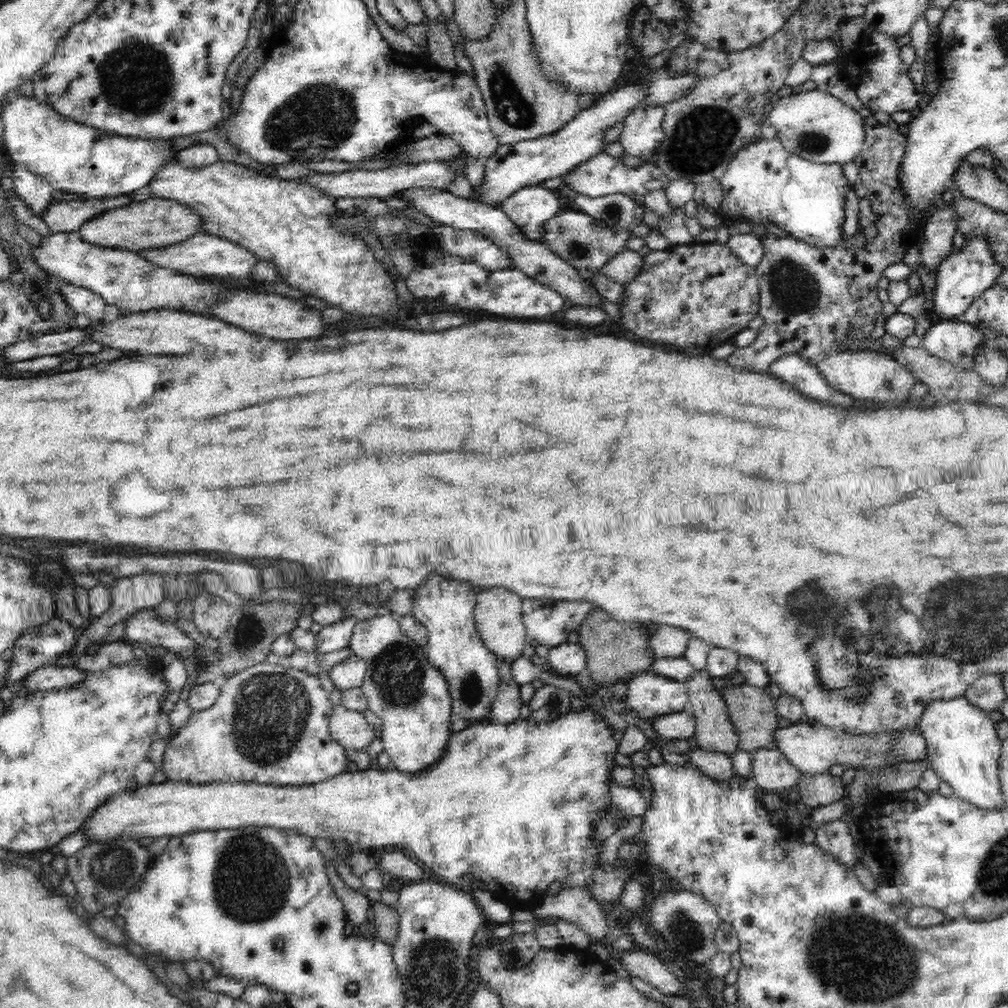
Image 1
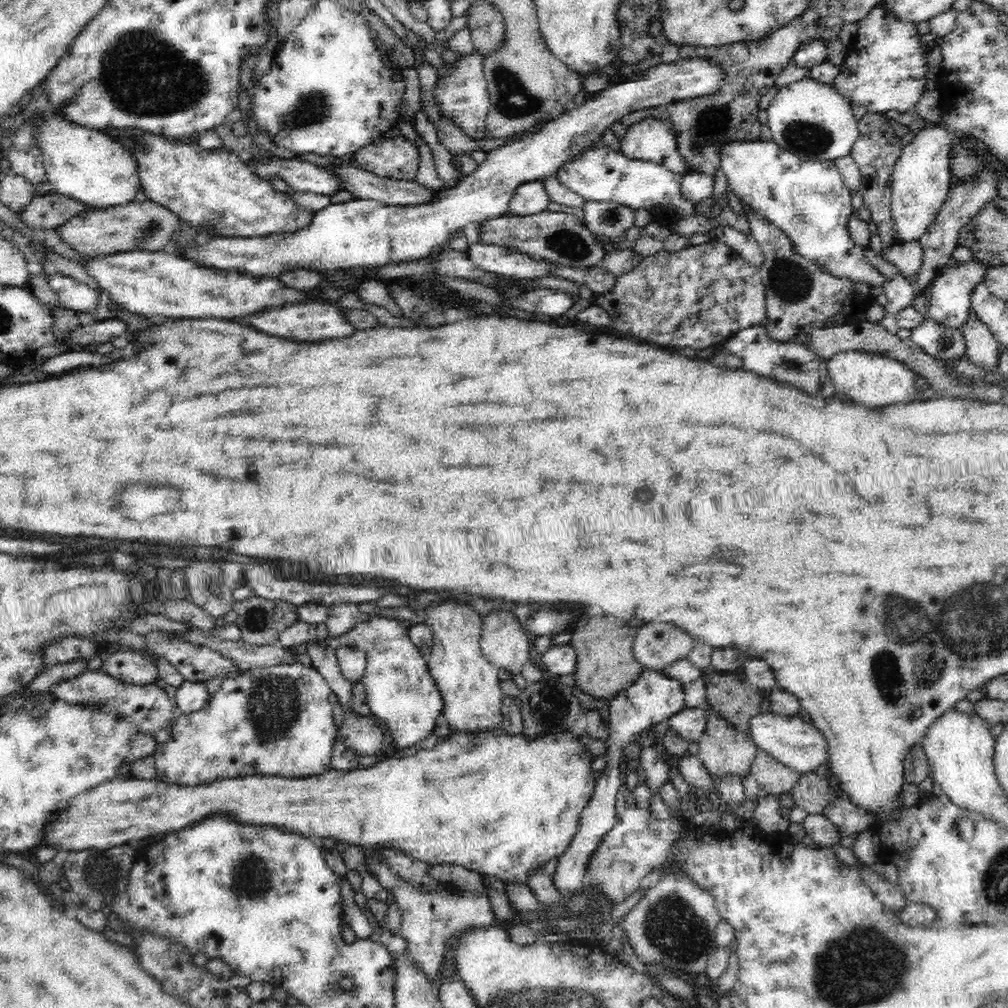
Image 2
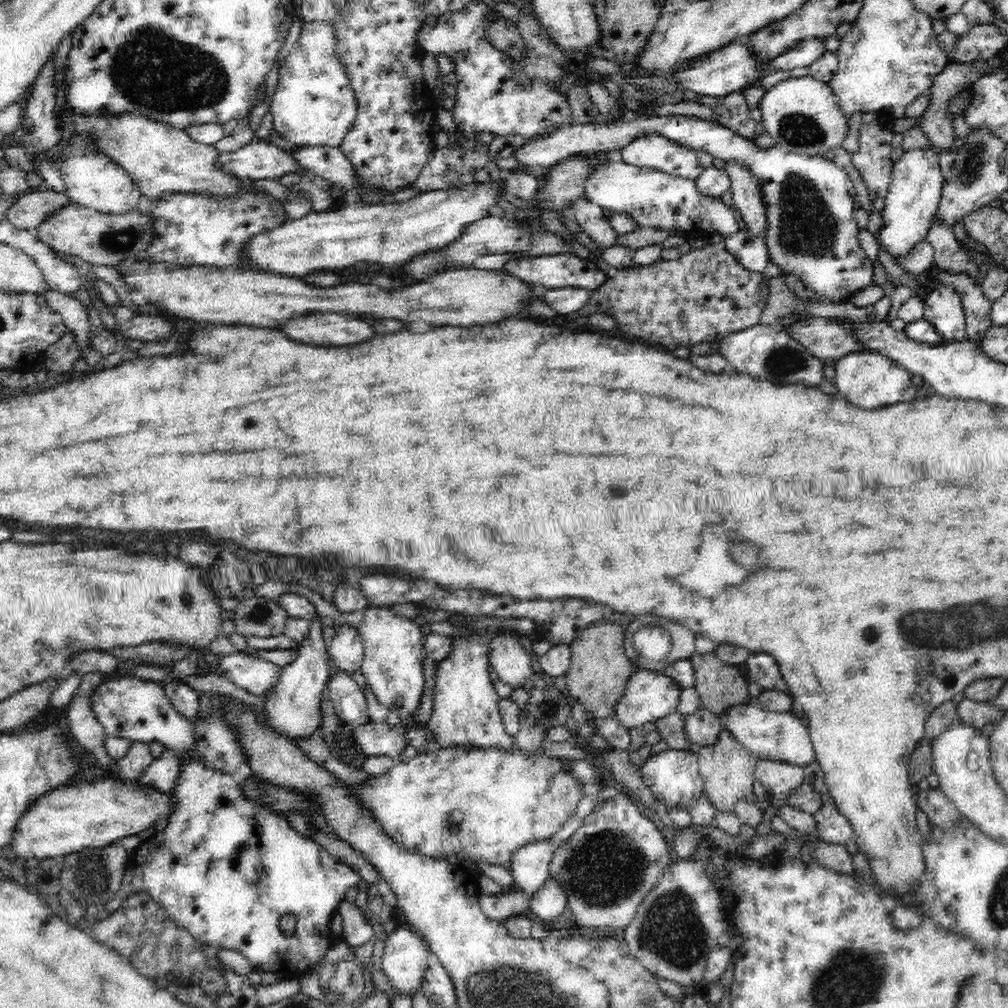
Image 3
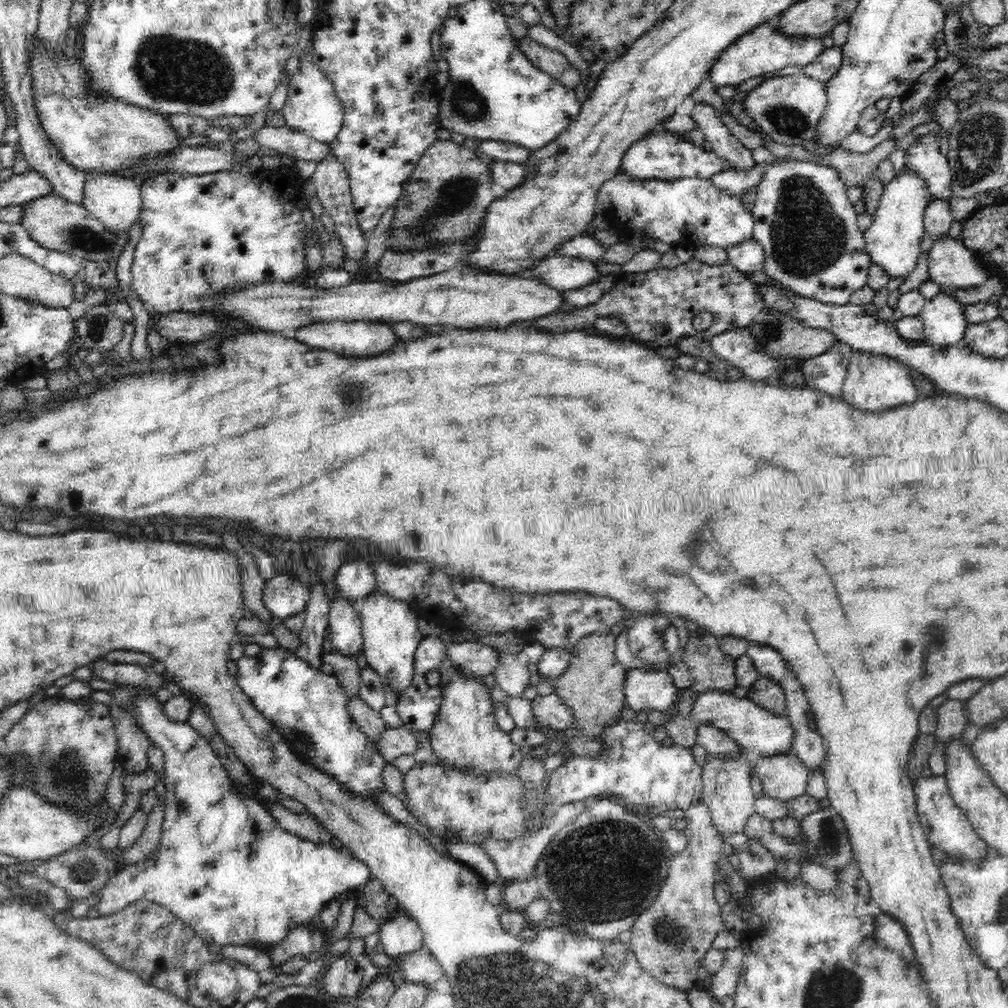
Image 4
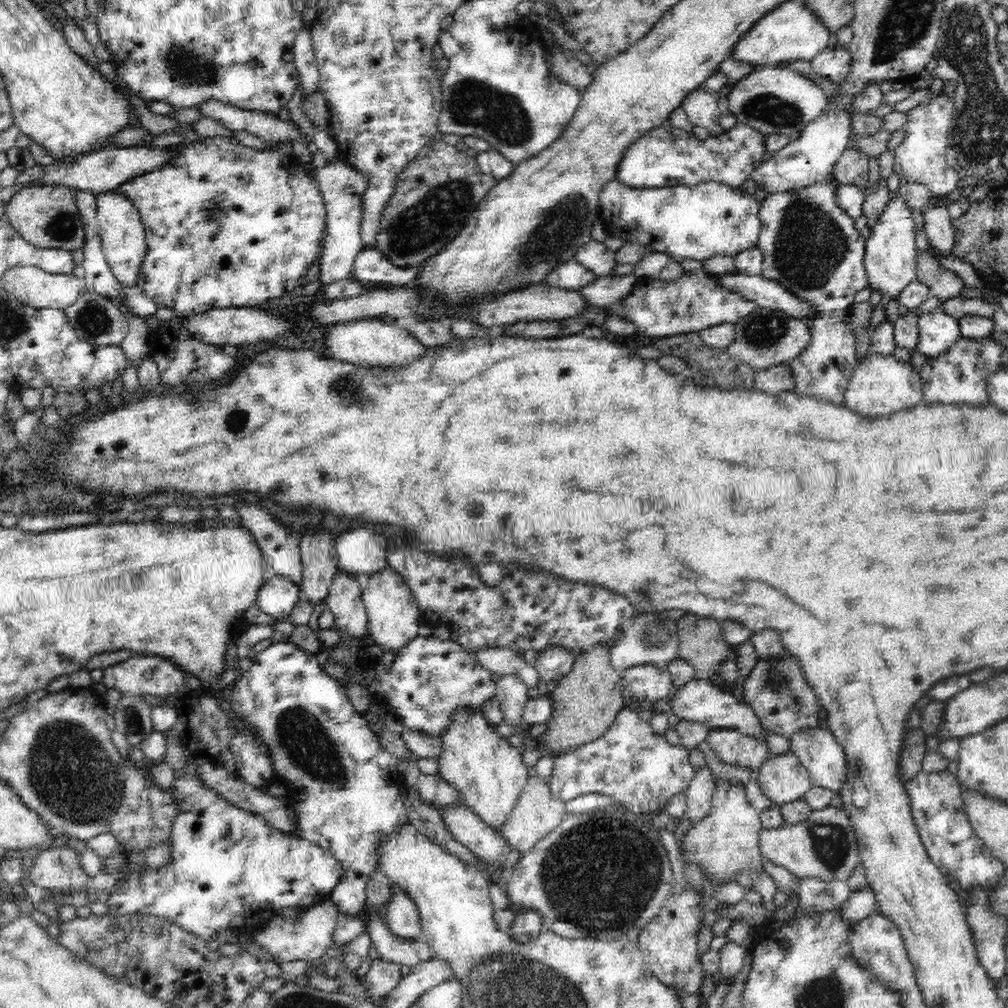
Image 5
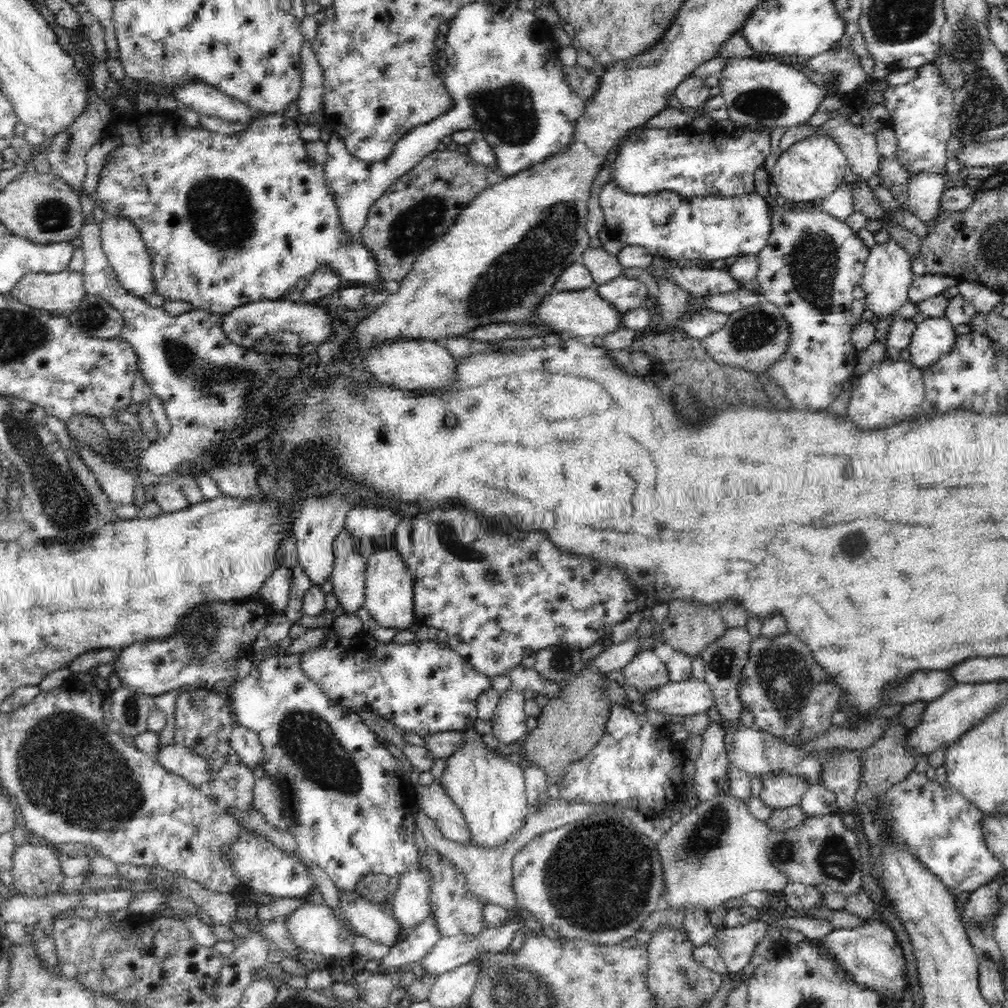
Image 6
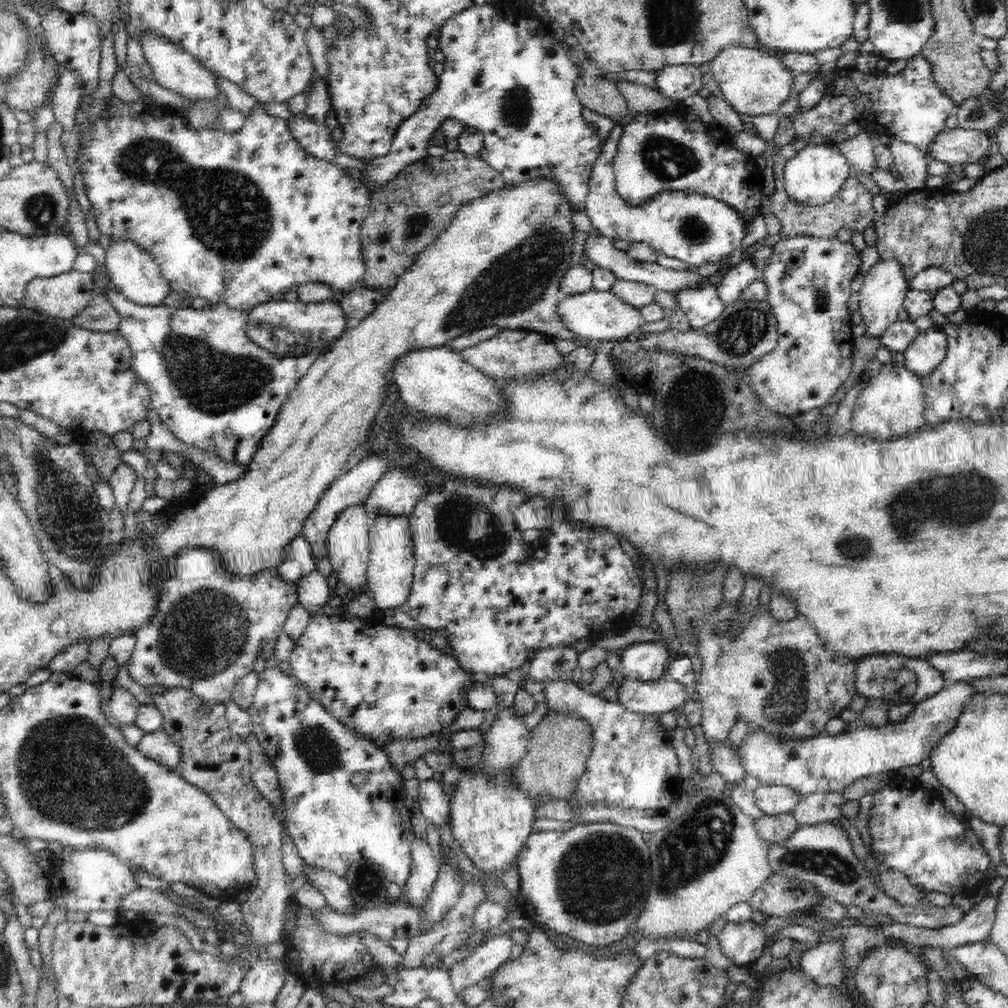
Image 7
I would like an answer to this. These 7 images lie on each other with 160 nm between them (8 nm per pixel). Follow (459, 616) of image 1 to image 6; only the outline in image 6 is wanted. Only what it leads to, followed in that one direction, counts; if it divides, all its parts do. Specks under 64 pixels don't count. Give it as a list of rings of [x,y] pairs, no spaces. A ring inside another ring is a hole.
[[[476,730],[461,731],[461,746],[446,760],[444,774],[438,780],[446,795],[462,811],[470,829],[471,844],[478,849],[498,847],[518,833],[526,823],[529,803],[525,792],[525,776],[518,763],[506,762],[482,742]]]

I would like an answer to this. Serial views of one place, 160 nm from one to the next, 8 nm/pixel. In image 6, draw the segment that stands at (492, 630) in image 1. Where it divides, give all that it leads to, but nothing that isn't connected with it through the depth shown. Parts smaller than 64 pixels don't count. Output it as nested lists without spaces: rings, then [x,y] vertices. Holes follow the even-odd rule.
[[[514,688],[500,694],[497,712],[489,721],[493,726],[492,736],[497,737],[502,746],[522,742],[529,733],[526,727],[528,715],[524,710],[525,700],[523,691]]]

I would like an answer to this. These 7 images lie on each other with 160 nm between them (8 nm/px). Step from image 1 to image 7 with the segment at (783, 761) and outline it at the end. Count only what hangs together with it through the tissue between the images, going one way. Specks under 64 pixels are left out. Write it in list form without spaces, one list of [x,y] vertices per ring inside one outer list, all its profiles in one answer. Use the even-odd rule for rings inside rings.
[[[761,785],[754,791],[754,797],[762,815],[780,815],[793,812],[801,795],[795,789],[783,785]]]

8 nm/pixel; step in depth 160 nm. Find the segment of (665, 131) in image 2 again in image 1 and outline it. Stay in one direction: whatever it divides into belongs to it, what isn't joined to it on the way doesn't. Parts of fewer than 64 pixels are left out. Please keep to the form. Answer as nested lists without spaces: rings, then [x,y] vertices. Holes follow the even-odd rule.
[[[644,104],[624,117],[624,128],[619,142],[630,156],[645,160],[652,156],[664,138],[663,116],[665,106]]]

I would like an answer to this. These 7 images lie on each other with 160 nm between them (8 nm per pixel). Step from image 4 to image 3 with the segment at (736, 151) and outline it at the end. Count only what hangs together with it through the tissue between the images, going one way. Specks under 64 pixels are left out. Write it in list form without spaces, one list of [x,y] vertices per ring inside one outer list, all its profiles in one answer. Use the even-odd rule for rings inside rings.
[[[725,162],[723,169],[731,176],[730,190],[739,218],[747,224],[747,230],[766,240],[766,209],[756,177],[748,168],[740,166],[740,163]]]

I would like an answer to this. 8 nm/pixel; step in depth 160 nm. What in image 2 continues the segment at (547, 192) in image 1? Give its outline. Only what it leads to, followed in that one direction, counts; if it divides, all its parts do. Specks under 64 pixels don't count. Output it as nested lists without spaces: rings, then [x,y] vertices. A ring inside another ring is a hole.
[[[530,181],[521,184],[512,195],[506,214],[530,216],[546,211],[550,202],[542,181]]]

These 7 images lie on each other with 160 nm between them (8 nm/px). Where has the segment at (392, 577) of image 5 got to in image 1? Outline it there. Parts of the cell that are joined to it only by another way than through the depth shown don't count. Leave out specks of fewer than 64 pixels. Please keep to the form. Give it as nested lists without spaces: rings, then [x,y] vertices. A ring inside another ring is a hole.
[[[388,612],[356,622],[349,647],[367,666],[361,689],[367,698],[367,714],[382,720],[382,742],[396,770],[419,775],[443,756],[453,733],[450,723],[452,697],[446,677],[430,664],[424,648],[404,635]]]

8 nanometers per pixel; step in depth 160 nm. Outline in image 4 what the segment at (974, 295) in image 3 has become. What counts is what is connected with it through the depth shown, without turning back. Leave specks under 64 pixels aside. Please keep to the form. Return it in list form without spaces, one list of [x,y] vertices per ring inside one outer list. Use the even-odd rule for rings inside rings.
[[[949,235],[936,239],[929,248],[929,279],[940,288],[966,290],[983,285],[990,276],[977,257],[961,241]]]

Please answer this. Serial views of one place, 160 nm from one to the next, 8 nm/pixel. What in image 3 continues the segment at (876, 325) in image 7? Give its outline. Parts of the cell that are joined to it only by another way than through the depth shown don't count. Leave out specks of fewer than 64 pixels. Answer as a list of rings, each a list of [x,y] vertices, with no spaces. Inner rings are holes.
[[[936,148],[908,150],[893,164],[889,189],[881,212],[880,234],[877,238],[892,258],[902,258],[914,246],[927,237],[928,229],[936,218],[939,202],[943,197],[944,183],[947,181],[938,165]]]

